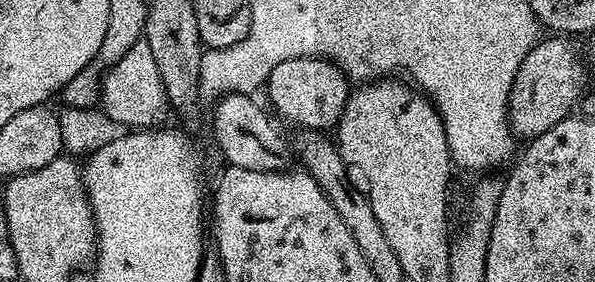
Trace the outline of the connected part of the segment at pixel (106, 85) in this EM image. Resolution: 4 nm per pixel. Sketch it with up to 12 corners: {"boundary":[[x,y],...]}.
{"boundary":[[145,39],[106,69],[99,106],[130,129],[168,117]]}

